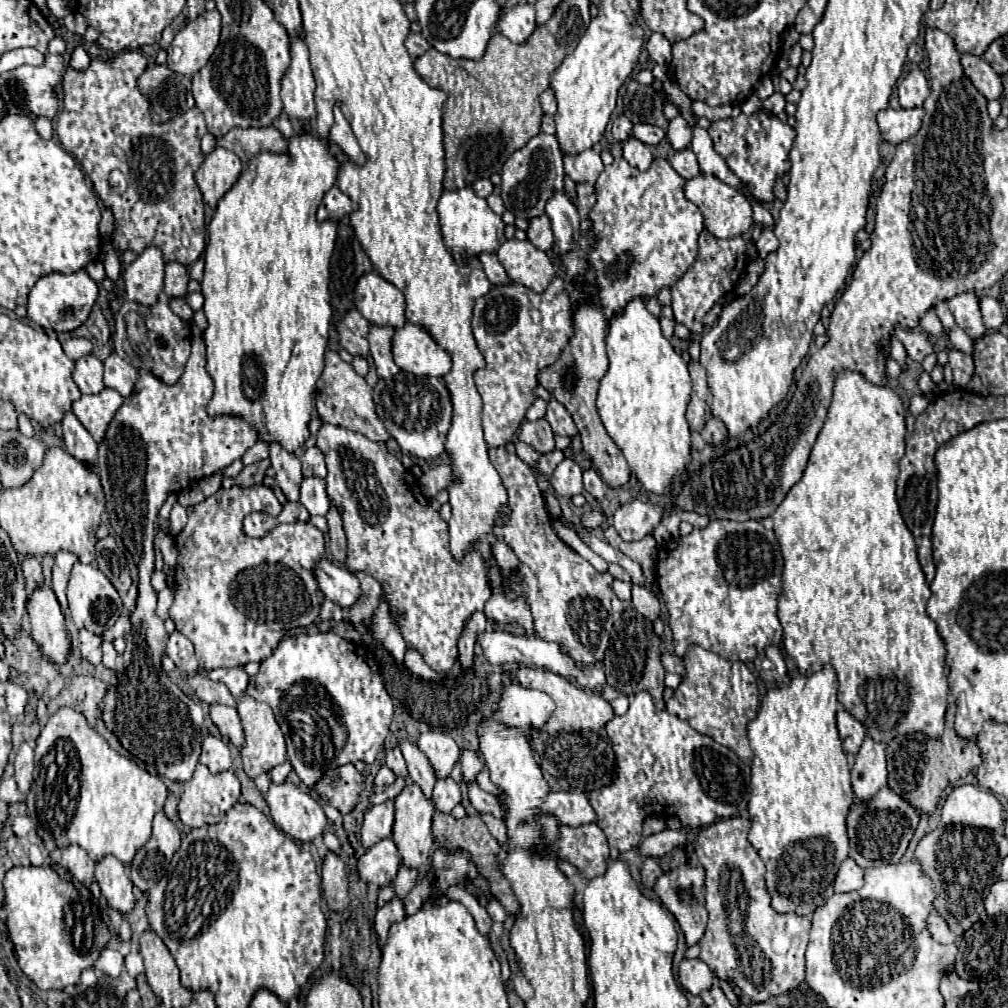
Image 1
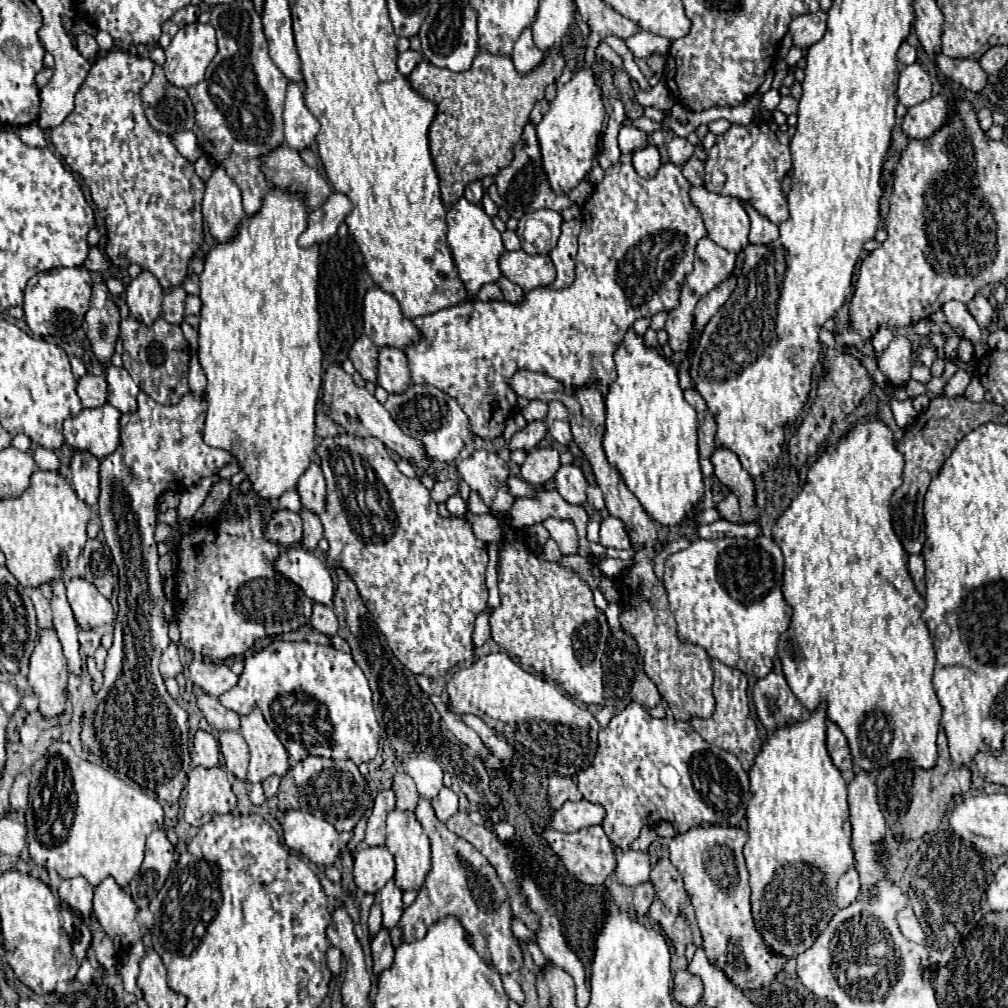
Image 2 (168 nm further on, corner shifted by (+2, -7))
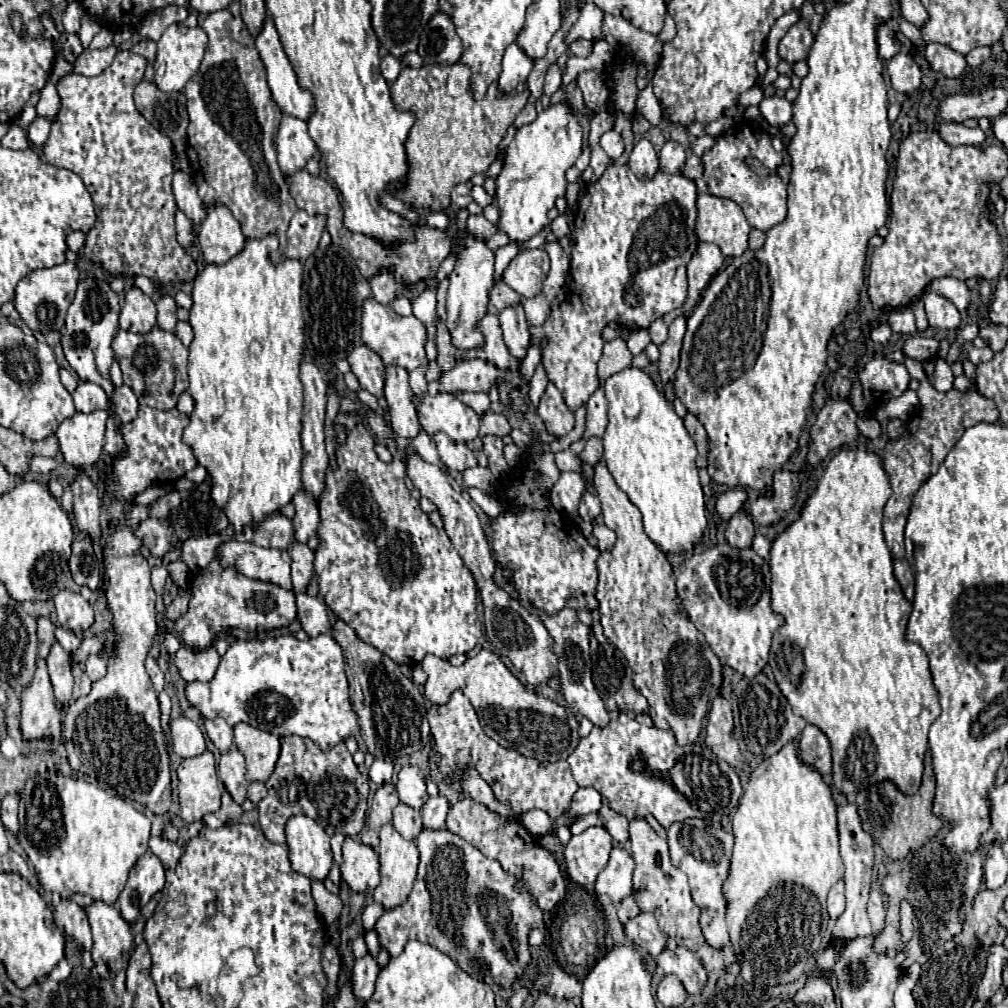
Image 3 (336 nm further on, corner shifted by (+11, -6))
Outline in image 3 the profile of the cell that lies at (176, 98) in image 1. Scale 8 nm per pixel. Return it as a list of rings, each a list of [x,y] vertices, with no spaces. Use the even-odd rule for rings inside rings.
[[[142,80],[134,90],[136,108],[140,114],[160,132],[170,136],[176,158],[174,166],[182,172],[188,172],[188,158],[184,154],[186,144],[186,128],[188,128],[188,114],[186,114],[186,102],[182,92],[162,92],[156,88],[154,82]]]

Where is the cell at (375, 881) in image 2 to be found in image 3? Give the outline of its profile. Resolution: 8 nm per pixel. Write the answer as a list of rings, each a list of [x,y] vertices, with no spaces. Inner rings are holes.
[[[348,836],[342,846],[342,856],[344,862],[340,864],[340,872],[350,890],[370,892],[380,884],[378,854],[370,846]]]

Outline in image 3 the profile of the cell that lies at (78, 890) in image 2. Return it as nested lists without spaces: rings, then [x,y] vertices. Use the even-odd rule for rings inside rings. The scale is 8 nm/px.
[[[62,900],[54,908],[54,922],[58,928],[64,930],[66,936],[70,936],[82,950],[92,948],[92,936],[90,936],[90,926],[86,912],[72,900]]]

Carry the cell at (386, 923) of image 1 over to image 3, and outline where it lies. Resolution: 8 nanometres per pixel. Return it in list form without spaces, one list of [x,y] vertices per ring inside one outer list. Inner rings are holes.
[[[370,954],[356,960],[356,964],[352,968],[352,978],[350,978],[356,1000],[362,1000],[362,1002],[370,1000],[370,996],[374,994],[374,984],[376,984],[378,972],[380,972],[380,968]]]

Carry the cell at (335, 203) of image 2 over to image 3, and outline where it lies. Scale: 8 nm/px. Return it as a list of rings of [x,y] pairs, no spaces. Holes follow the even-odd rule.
[[[298,210],[288,226],[288,246],[284,252],[286,258],[304,262],[318,248],[324,224],[326,224],[324,216],[308,216],[304,210]]]

